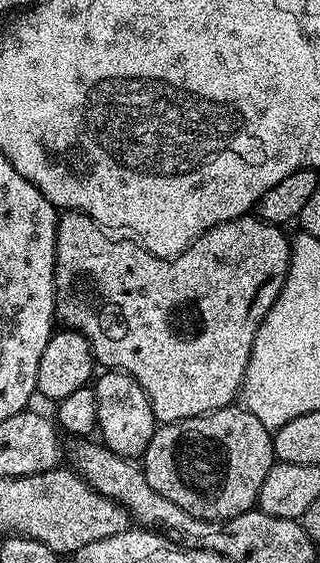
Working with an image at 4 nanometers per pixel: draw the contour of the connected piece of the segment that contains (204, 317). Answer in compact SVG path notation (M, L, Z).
M63 211L57 225L57 245L55 246L55 317L66 330L81 333L89 341L91 352L95 354L96 364L100 368L112 371L124 371L141 385L149 397L151 408L160 424L176 423L182 419L192 419L198 415L207 415L222 407L230 407L236 402L243 386L245 369L253 349L253 341L261 321L269 313L271 306L283 288L287 279L287 270L291 267L291 245L288 236L283 236L284 228L248 213L239 219L225 221L205 234L197 236L190 247L186 247L176 259L162 259L146 251L141 245L129 239L116 237L108 233L87 215L80 211Z

